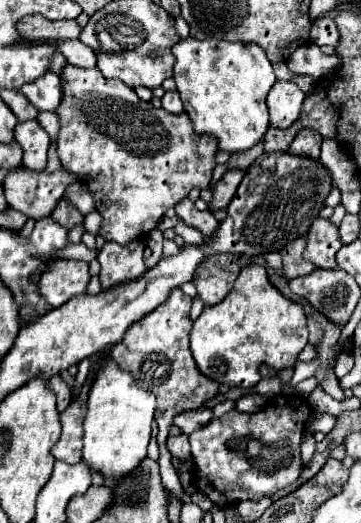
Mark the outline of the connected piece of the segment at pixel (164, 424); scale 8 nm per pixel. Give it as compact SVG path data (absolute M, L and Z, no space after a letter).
M181 288L173 290L169 298L157 306L157 310L149 312L149 316L141 318L141 322L133 322L129 330L125 332L123 340L111 348L111 358L117 362L117 366L125 372L129 372L135 382L153 392L157 396L157 410L155 410L155 422L159 426L157 444L159 444L160 456L158 459L159 472L164 487L169 490L183 504L183 488L179 477L173 468L167 449L166 440L169 436L169 428L173 424L173 418L185 410L197 410L203 406L203 402L211 400L219 394L219 384L211 378L203 376L189 350L189 330L193 326L189 318L191 310L191 298L181 292Z

